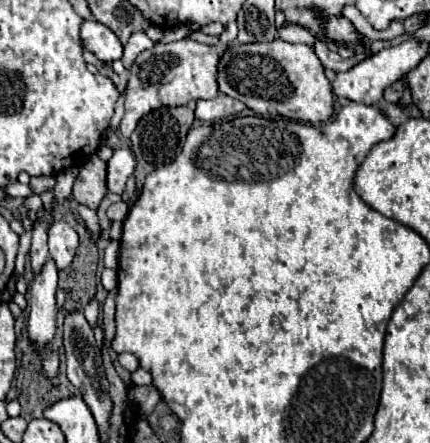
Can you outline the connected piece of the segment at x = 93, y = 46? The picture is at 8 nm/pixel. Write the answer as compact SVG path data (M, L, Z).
M84 21L80 27L80 37L84 49L94 53L104 63L112 63L122 57L122 43L106 25L100 25L98 21Z

